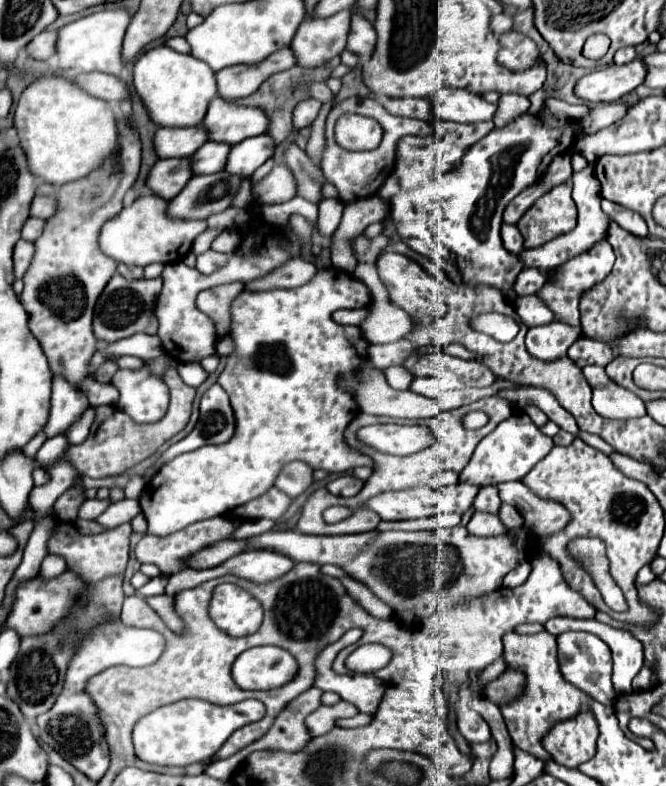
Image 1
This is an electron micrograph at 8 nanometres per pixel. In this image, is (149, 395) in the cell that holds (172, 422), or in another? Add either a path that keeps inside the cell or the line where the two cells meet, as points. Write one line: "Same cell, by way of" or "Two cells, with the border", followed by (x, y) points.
Two cells, with the border (116, 406), (138, 424), (158, 422), (158, 420), (161, 420), (166, 415), (169, 408), (169, 388), (163, 379)

